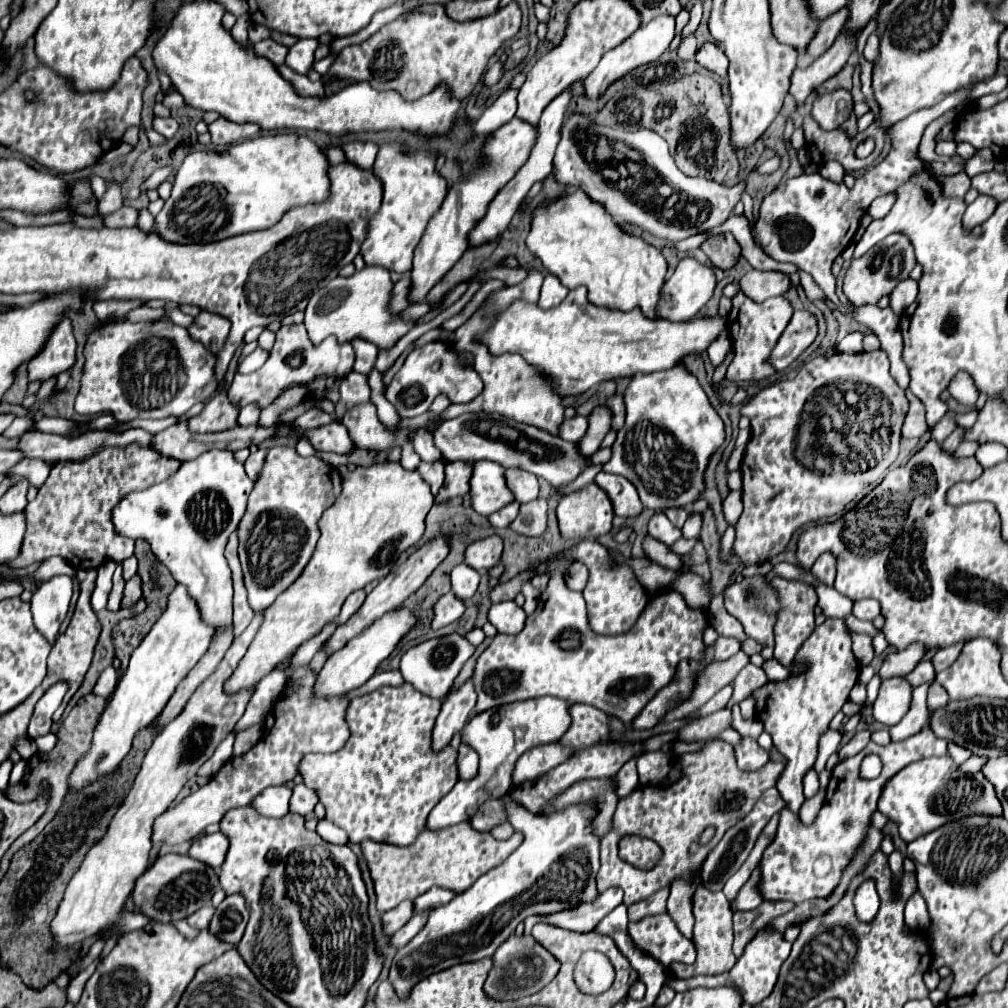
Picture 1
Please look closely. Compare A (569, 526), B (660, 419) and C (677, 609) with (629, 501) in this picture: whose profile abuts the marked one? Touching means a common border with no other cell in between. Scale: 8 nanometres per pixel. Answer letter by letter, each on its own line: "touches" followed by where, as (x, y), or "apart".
A: touches (607, 495)
B: touches (631, 483)
C: apart

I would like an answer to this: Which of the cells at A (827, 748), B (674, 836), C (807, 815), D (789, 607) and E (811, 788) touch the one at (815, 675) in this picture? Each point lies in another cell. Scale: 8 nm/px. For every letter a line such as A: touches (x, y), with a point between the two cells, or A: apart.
A: touches (818, 747)
B: touches (780, 775)
C: touches (801, 807)
D: touches (802, 643)
E: touches (802, 783)

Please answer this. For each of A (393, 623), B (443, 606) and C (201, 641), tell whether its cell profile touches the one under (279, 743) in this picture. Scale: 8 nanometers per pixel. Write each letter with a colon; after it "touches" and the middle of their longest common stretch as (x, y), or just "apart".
A: touches (322, 698)
B: apart
C: apart

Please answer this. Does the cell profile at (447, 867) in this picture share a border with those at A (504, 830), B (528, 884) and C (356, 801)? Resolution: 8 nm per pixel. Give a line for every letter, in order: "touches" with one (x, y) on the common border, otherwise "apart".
A: touches (500, 839)
B: touches (496, 865)
C: touches (393, 843)

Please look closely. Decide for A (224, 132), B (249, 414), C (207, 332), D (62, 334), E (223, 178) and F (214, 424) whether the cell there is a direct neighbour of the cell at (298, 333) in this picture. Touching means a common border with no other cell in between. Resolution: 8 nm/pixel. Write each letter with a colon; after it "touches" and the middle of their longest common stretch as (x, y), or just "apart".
A: apart
B: touches (253, 402)
C: apart
D: apart
E: apart
F: touches (230, 399)

